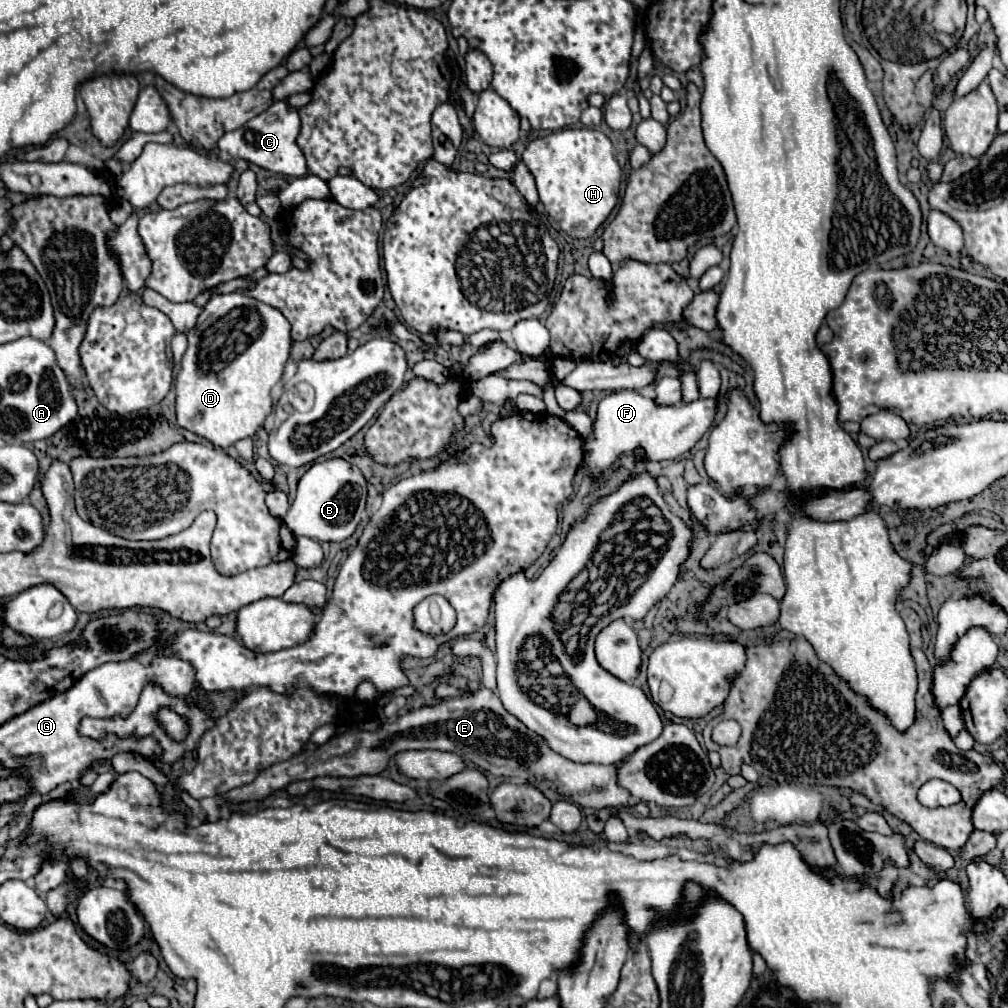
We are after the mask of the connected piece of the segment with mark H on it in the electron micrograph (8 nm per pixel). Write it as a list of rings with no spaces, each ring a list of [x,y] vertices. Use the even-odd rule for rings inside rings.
[[[565,128],[557,130],[545,138],[535,138],[529,142],[529,146],[523,152],[523,162],[533,172],[539,198],[547,210],[547,214],[559,222],[561,230],[569,234],[571,238],[589,238],[597,232],[597,228],[607,220],[611,210],[617,206],[619,196],[619,184],[621,184],[621,168],[615,160],[613,144],[611,140],[591,128]]]

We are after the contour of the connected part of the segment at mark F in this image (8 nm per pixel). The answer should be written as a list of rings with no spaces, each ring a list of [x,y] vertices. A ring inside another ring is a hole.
[[[635,390],[611,392],[599,402],[593,432],[583,440],[583,468],[587,468],[593,478],[599,478],[619,466],[623,452],[635,452],[639,448],[645,450],[645,462],[675,460],[697,444],[697,440],[711,428],[717,412],[717,398],[699,398],[683,406],[663,406]]]

